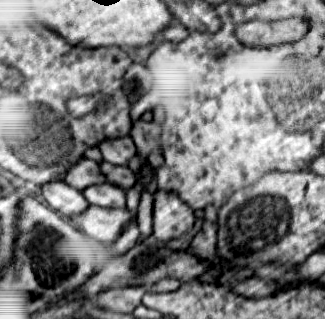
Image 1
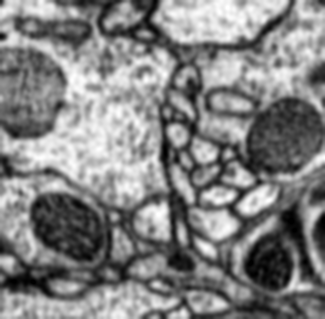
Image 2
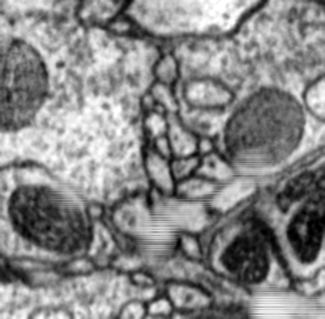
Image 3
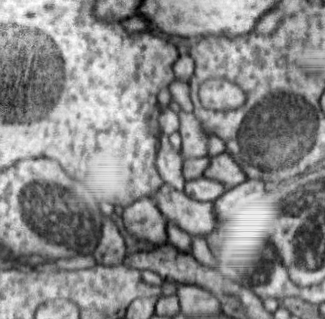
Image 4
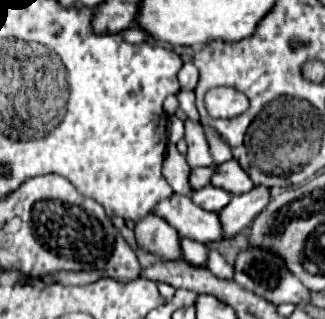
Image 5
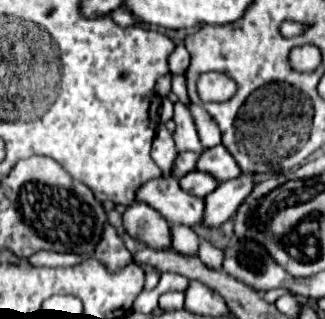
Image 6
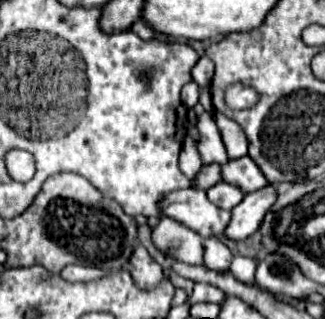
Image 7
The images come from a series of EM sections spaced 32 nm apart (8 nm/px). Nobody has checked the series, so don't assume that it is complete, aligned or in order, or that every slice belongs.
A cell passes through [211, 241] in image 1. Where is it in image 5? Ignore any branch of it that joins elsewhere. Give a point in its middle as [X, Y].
[124, 265]

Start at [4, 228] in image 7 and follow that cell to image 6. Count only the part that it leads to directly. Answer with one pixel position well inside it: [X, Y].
[38, 207]

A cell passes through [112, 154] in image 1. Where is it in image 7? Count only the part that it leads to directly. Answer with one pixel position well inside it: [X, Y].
[213, 150]

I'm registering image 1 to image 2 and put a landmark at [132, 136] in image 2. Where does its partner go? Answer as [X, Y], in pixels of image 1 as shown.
[192, 136]

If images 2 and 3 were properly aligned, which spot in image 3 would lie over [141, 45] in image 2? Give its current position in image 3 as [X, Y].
[121, 36]

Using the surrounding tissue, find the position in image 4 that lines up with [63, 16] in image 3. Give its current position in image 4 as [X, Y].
[81, 11]

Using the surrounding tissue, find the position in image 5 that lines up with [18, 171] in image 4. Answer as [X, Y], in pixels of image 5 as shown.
[27, 187]

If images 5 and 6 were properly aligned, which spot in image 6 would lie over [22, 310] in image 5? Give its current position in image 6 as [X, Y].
[8, 290]

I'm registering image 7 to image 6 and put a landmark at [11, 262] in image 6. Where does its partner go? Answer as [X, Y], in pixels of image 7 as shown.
[42, 279]

